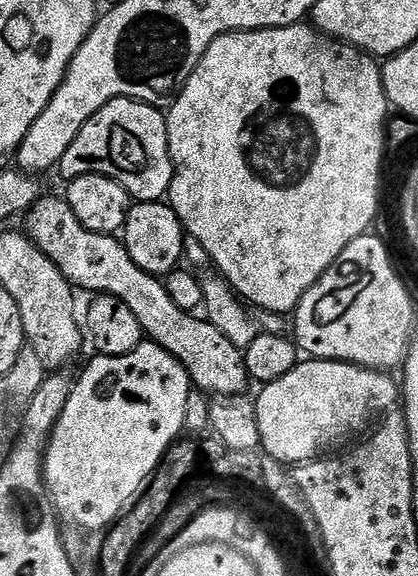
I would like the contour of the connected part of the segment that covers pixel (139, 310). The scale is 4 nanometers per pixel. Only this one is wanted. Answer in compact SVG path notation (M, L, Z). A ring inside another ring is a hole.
M59 196L59 198L40 197L39 201L27 211L25 221L27 221L27 227L25 227L27 237L33 239L37 248L41 248L41 252L45 252L45 256L49 256L49 260L53 260L53 264L57 264L57 268L66 276L72 287L78 288L80 291L82 291L81 289L92 290L90 293L95 296L108 294L121 300L121 304L126 304L132 310L133 316L137 316L137 324L141 324L144 335L161 348L165 348L165 352L172 354L185 368L192 383L200 391L207 396L220 394L220 399L223 400L231 400L244 393L243 389L249 386L249 379L243 351L233 344L229 344L229 339L222 332L217 332L217 328L213 328L213 324L208 322L206 317L190 310L177 308L177 304L173 304L173 300L169 300L166 285L156 275L137 268L137 264L133 264L133 256L129 256L129 252L116 235L93 232L89 228L85 228L85 224L81 224L81 220L77 220L73 208L63 196Z

